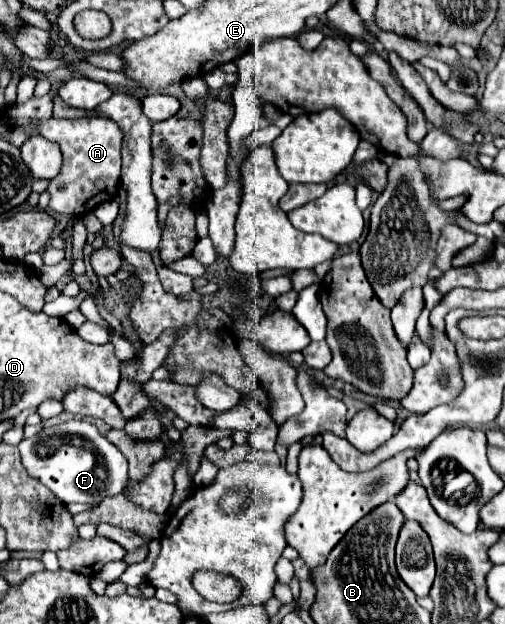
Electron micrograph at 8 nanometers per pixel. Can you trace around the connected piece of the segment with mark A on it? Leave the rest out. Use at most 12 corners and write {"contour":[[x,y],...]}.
{"contour":[[107,116],[47,118],[25,130],[57,142],[49,208],[85,216],[111,200],[121,130]]}

